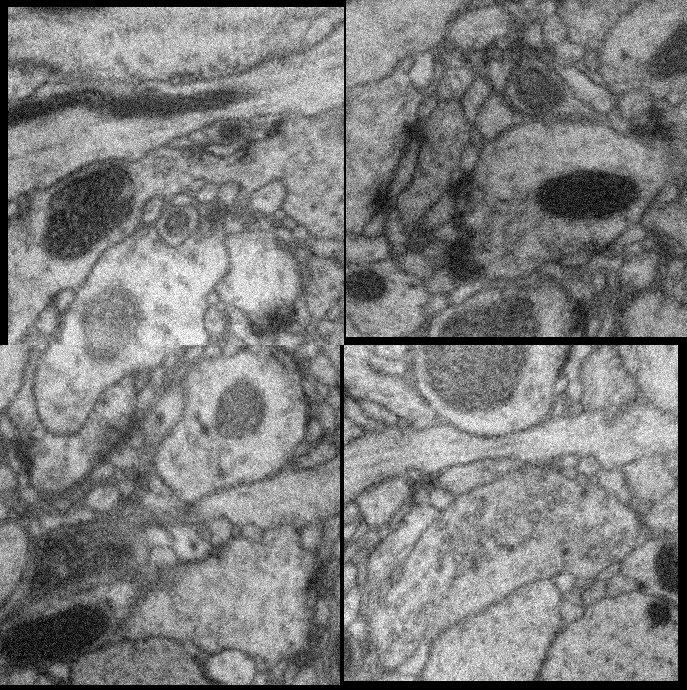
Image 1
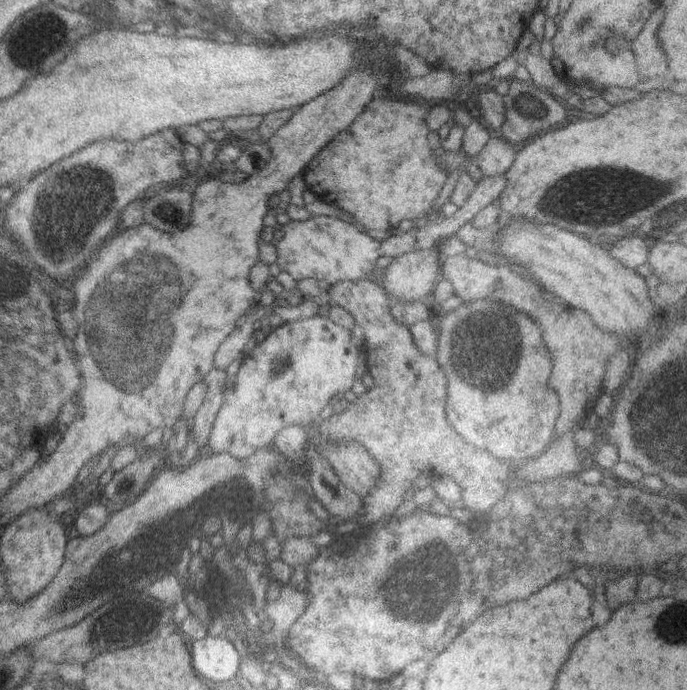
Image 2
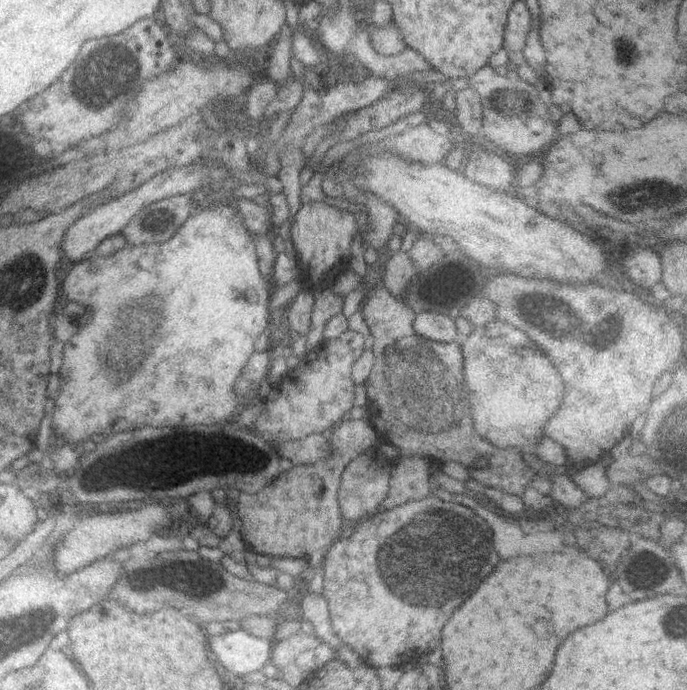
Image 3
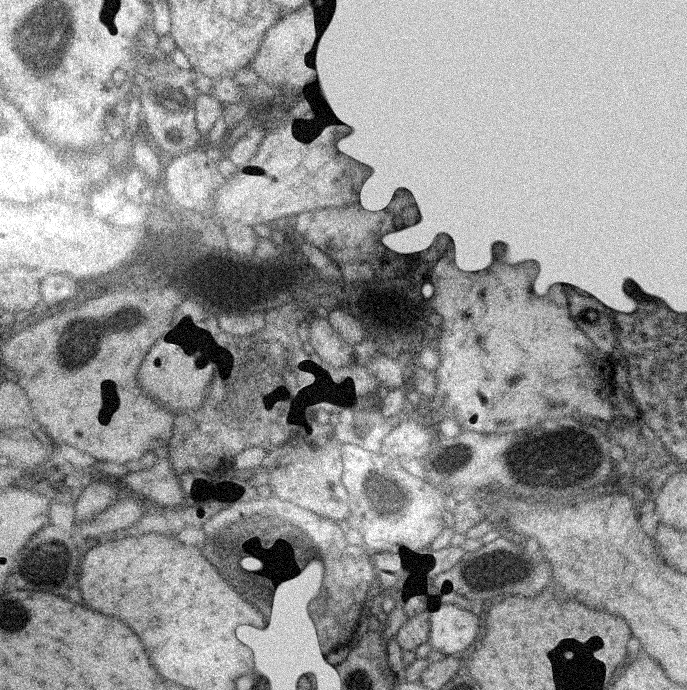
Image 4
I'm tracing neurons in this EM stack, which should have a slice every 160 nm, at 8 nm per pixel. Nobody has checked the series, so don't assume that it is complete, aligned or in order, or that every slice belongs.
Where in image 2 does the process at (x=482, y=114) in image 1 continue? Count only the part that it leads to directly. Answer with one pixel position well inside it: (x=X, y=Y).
(x=495, y=159)

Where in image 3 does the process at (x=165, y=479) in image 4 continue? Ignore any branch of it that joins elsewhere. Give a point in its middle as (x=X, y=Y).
(x=590, y=480)

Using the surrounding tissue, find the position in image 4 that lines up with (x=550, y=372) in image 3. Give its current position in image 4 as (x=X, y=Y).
(x=141, y=372)

